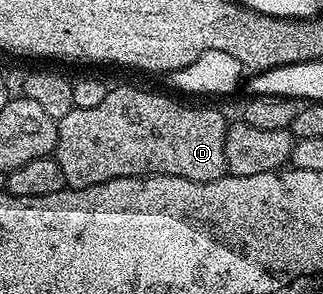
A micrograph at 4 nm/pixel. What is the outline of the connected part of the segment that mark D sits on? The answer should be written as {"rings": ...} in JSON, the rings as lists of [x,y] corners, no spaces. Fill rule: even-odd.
{"rings":[[[112,87],[101,106],[92,106],[90,110],[74,107],[57,123],[59,129],[53,158],[61,166],[61,174],[65,174],[69,188],[88,188],[126,176],[176,176],[193,182],[213,182],[228,175],[225,134],[229,120],[215,108],[194,108],[159,92]]]}

